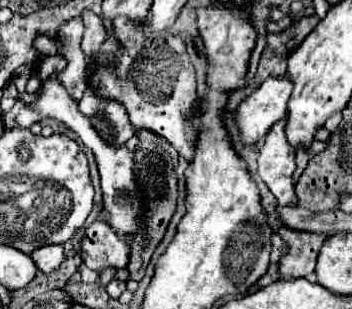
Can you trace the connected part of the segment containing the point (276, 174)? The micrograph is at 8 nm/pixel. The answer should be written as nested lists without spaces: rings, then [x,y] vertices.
[[[286,118],[278,120],[266,134],[264,144],[260,148],[258,158],[258,172],[260,178],[266,182],[270,192],[276,196],[280,206],[298,206],[298,196],[294,192],[292,174],[296,168],[294,156],[296,150],[290,148],[292,144],[286,140]]]

